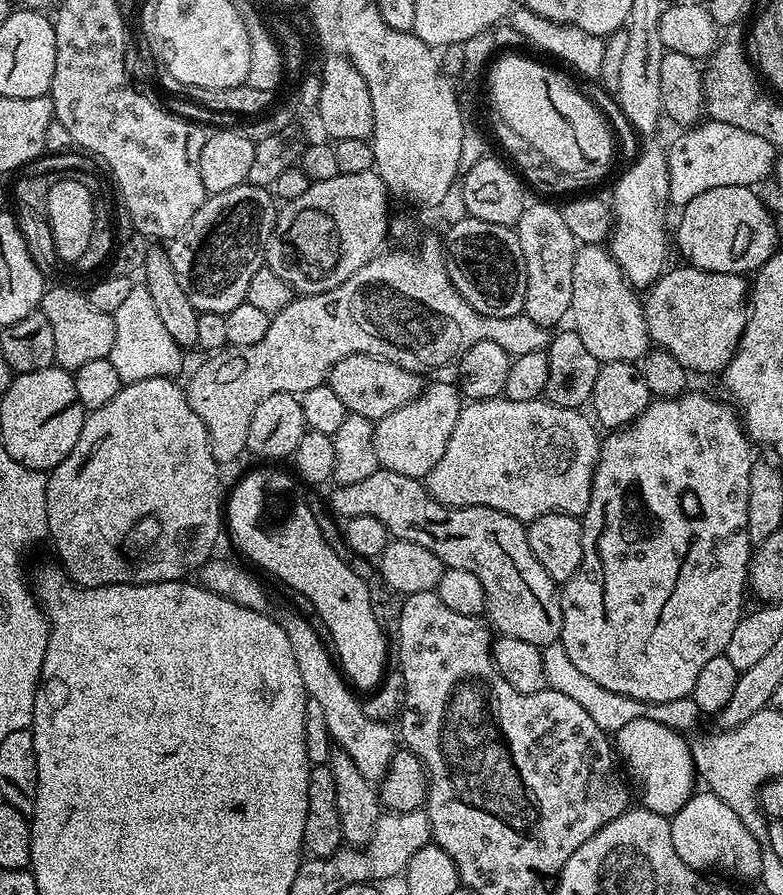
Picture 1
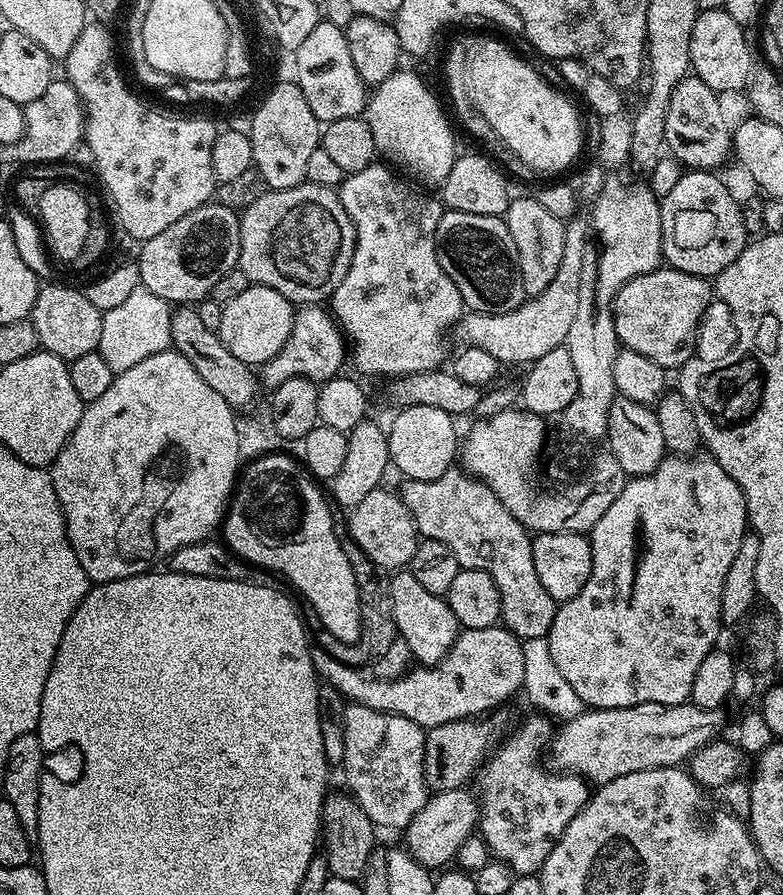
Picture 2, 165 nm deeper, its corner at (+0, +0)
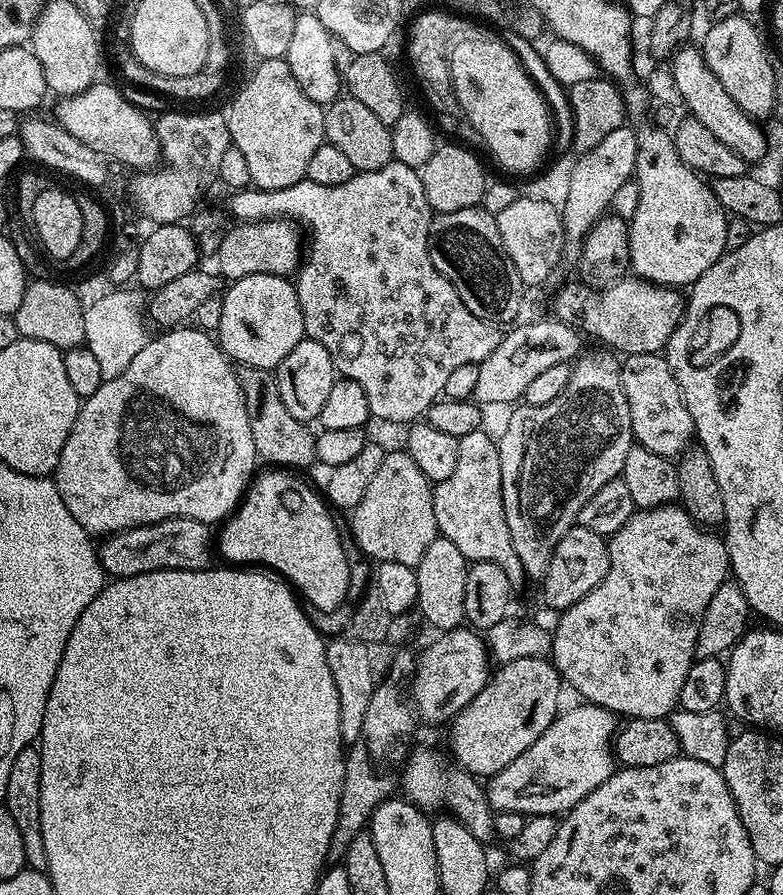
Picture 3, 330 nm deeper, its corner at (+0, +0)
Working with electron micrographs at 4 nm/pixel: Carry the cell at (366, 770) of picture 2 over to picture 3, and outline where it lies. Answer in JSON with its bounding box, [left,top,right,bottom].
[399,748,494,842]

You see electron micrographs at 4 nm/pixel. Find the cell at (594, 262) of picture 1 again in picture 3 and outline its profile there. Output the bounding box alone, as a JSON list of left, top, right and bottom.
[620,352,696,458]

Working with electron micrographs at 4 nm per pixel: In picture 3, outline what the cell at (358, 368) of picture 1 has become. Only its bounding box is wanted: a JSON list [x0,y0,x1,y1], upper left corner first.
[472,320,581,406]

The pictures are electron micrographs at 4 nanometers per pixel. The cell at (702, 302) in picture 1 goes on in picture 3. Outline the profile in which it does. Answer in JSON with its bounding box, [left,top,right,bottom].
[551,278,685,356]

